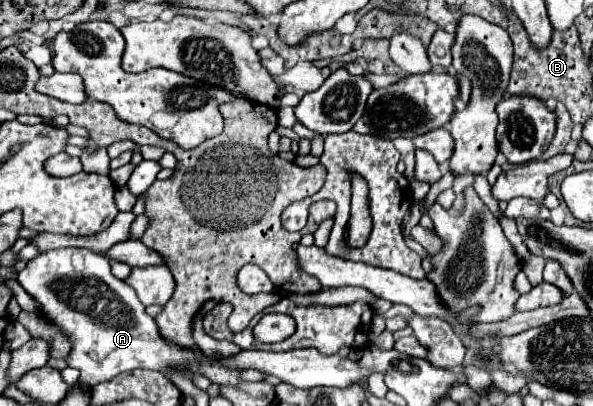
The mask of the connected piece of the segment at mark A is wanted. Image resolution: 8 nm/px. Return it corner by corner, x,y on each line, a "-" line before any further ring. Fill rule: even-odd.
84,249
46,251
18,273
18,283
42,305
46,319
62,327
74,345
66,361
70,367
80,369
82,383
94,387
138,367
184,377
192,375
186,365
188,361
194,361
196,355
158,335
154,319
146,315
134,289
110,273
110,261
104,255
-
176,365
182,365
184,369
176,369

